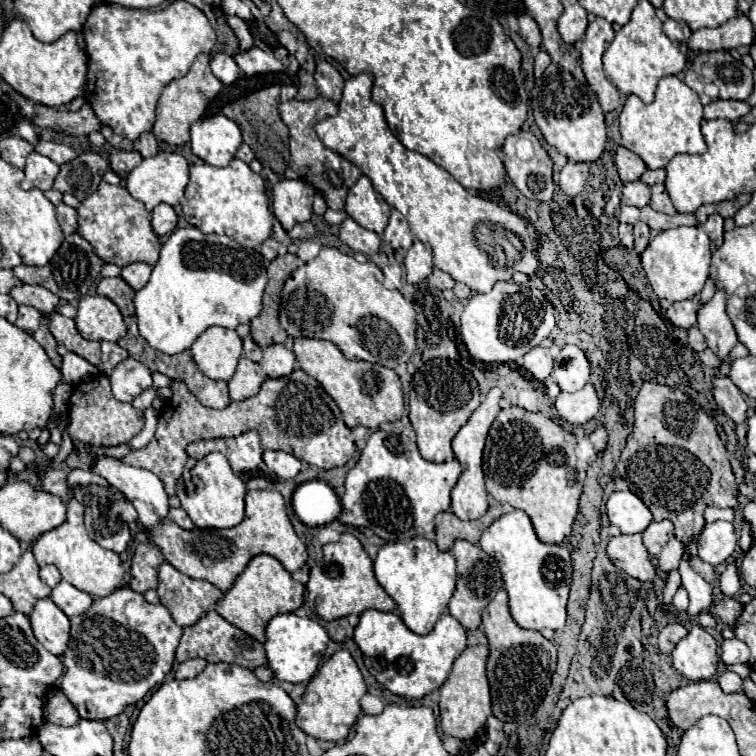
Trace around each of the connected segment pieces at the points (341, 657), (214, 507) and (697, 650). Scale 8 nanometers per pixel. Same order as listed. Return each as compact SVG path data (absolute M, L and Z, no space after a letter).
M342 649L342 651L334 653L318 669L318 673L312 677L312 681L308 683L308 689L304 693L304 701L298 705L296 725L304 733L308 733L316 739L344 743L352 725L356 723L356 719L362 711L360 699L362 699L364 693L366 693L364 677L362 677L356 661L352 659L352 655L346 649Z
M210 453L200 459L194 469L190 470L191 483L179 479L177 483L177 497L182 503L182 509L188 513L192 523L200 529L226 529L236 527L244 519L244 495L246 485L244 481L232 473L228 459L222 453Z
M696 623L688 637L684 637L672 651L674 669L690 681L710 679L718 669L718 661L720 657L714 637Z

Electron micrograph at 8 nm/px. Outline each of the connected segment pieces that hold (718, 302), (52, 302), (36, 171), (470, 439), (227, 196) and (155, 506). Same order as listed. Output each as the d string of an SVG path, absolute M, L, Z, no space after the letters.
M716 289L714 297L712 297L706 305L700 305L698 309L698 329L700 329L702 335L706 337L708 347L710 347L720 359L726 359L728 353L730 353L730 349L738 343L734 325L732 325L728 313L726 313L726 293L724 293L724 289Z
M20 285L14 287L10 295L18 305L32 305L44 315L50 315L60 305L60 297L56 297L52 291L44 289L42 285Z
M32 151L32 153L26 157L26 169L24 169L26 179L28 179L36 189L40 189L40 191L52 189L58 171L60 171L60 167L58 167L52 159L48 159L48 157L40 155L40 153L34 153L34 151Z
M498 387L490 389L490 393L486 395L486 399L482 401L482 405L472 413L472 417L468 419L468 423L456 433L456 437L452 439L452 449L456 459L462 465L462 475L458 477L456 487L452 489L452 511L458 519L478 519L486 513L488 509L488 493L484 487L483 473L483 450L484 441L488 437L488 429L492 427L498 411L500 411L500 399L502 399L502 391Z
M232 159L228 167L212 167L206 163L192 165L182 211L184 219L202 233L228 235L244 247L258 247L272 235L274 217L270 213L264 181L240 159Z
M96 457L94 467L92 467L92 473L104 477L110 485L114 485L116 489L120 489L120 491L134 503L134 509L138 511L140 521L142 521L142 525L144 525L146 531L156 529L156 525L160 525L162 521L168 519L168 511L170 511L168 495L166 495L166 491L164 491L162 481L160 481L154 473L150 473L150 471L146 471L146 469L136 469L136 467L124 465L122 461L110 459L110 457Z

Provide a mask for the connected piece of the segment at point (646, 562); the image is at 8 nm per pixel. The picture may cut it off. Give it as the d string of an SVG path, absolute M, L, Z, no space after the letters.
M618 535L612 537L606 549L610 561L616 569L628 573L640 581L654 581L656 567L650 561L650 555L642 543L642 535Z

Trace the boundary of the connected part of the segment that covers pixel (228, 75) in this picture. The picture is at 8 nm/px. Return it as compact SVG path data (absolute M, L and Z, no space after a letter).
M216 53L216 55L210 59L210 67L212 67L212 73L214 73L224 85L234 83L234 81L238 79L238 73L240 73L236 61L234 61L230 55L226 55L226 53Z

